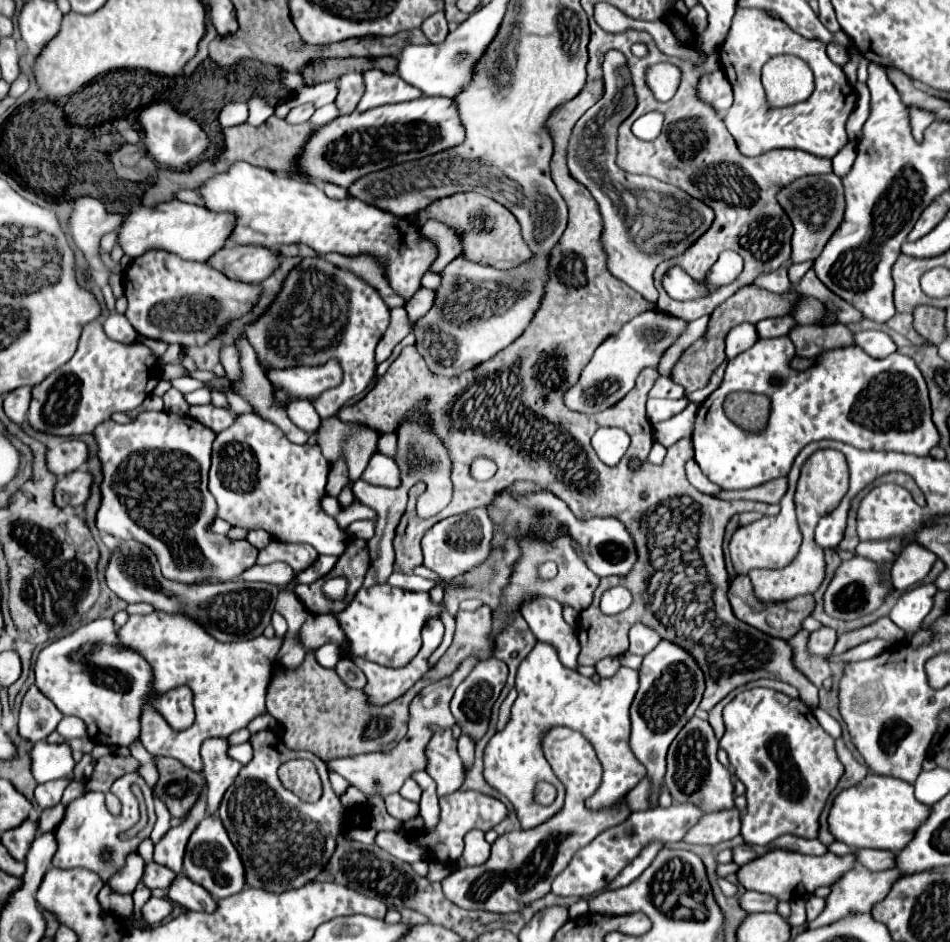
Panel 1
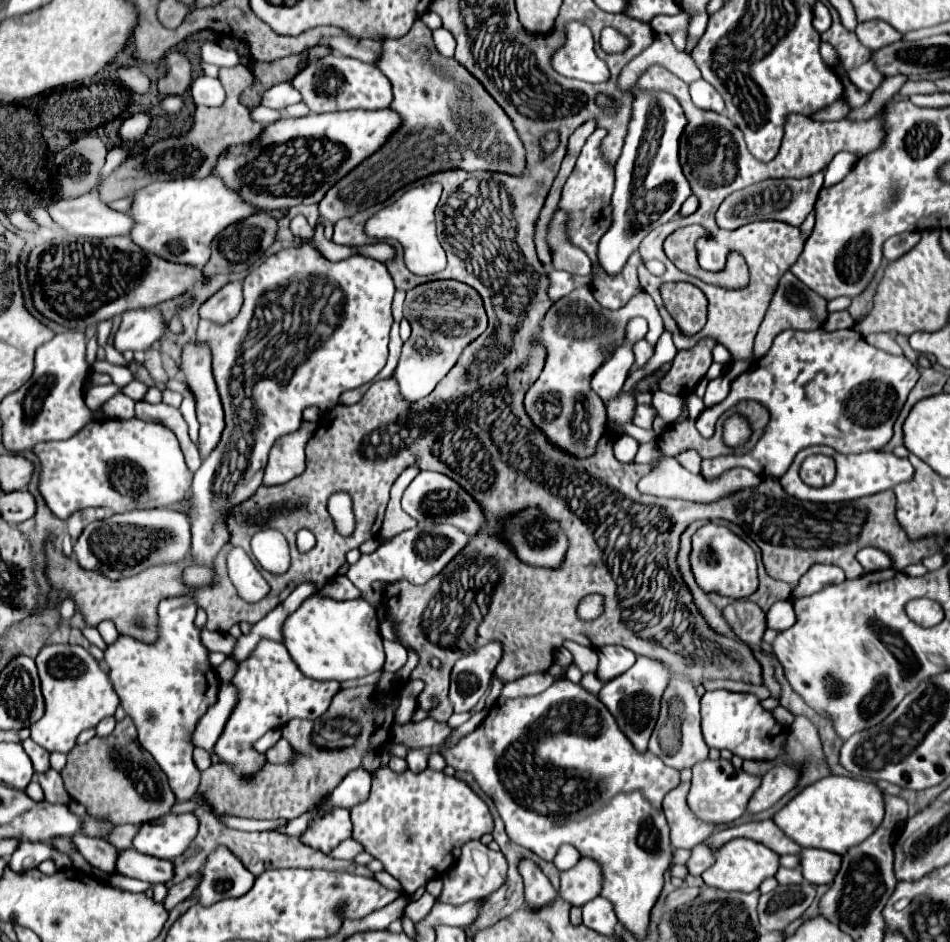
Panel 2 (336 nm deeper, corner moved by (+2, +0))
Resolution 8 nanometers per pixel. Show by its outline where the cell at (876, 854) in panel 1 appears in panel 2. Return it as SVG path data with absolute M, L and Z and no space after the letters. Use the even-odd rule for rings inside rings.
M803 848L801 852L801 872L811 884L831 884L841 868L841 856L829 850Z

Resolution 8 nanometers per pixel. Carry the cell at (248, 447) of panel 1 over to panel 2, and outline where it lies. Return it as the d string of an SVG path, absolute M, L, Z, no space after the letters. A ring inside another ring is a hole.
M197 344L185 346L183 348L181 370L185 374L185 380L187 380L189 388L191 388L191 392L197 398L197 420L201 424L199 452L201 452L201 458L207 458L211 454L211 450L219 444L223 428L225 428L225 414L223 414L221 398L219 398L219 392L217 392L217 386L215 386L215 380L213 380L213 374L211 374L211 354L209 354L207 346L197 346Z

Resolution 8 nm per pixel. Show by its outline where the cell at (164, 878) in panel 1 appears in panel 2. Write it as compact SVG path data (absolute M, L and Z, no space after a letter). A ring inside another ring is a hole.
M75 834L73 842L79 848L79 852L83 854L83 858L93 868L99 868L99 870L103 870L107 874L115 874L117 872L119 850L113 844L109 844L107 840L89 838L89 836L83 836L83 834Z

